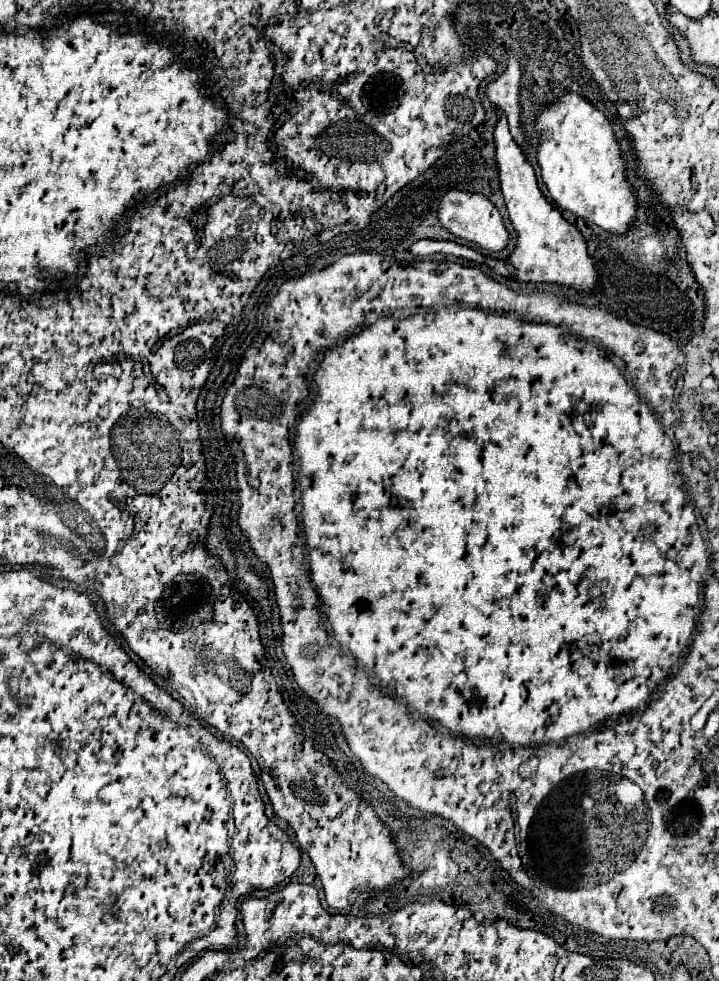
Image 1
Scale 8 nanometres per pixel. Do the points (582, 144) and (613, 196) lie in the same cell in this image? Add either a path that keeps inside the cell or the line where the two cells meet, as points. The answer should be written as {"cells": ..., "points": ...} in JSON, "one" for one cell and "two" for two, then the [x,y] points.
{"cells":"one","points":[[583,176]]}

